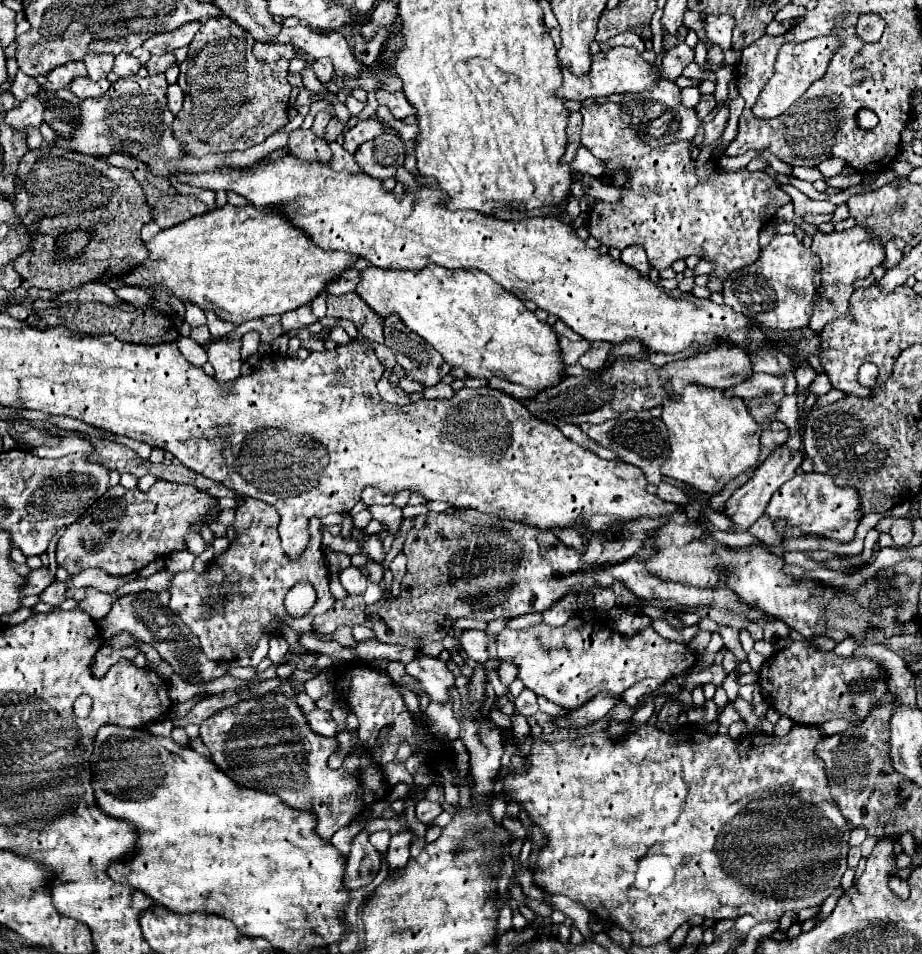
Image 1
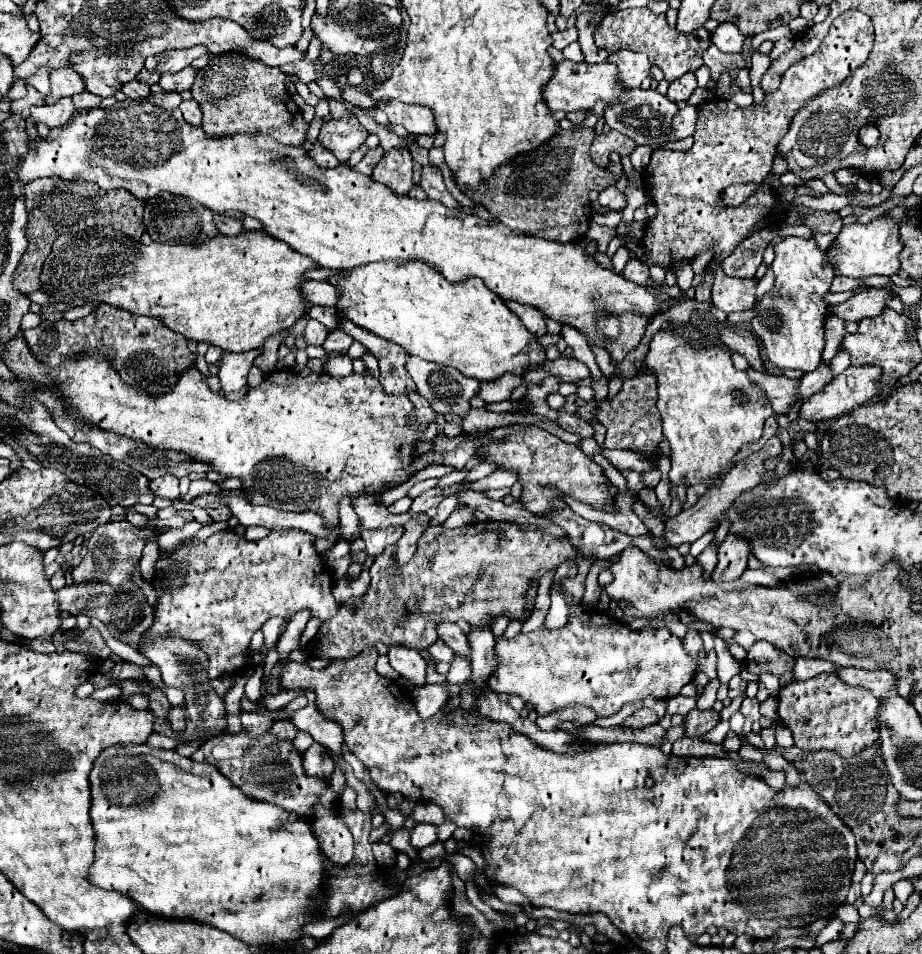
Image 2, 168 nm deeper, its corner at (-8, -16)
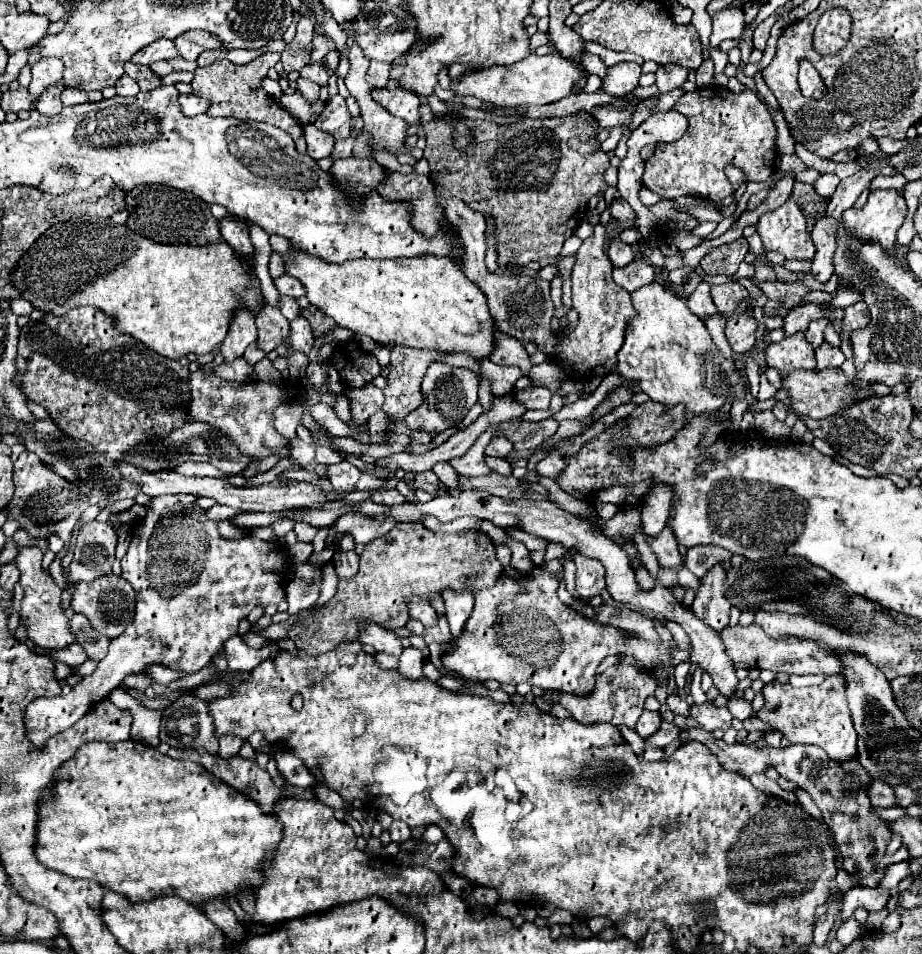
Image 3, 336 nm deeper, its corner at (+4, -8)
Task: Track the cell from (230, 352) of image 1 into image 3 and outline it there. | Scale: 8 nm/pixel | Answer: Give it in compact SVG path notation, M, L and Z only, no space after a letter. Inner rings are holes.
M237 308L231 320L231 328L221 344L221 354L225 362L233 362L235 358L243 356L245 348L255 340L257 340L255 314L247 308Z

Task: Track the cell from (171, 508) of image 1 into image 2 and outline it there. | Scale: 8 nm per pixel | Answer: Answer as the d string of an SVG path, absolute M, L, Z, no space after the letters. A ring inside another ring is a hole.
M151 518L145 522L145 526L133 526L129 520L117 520L117 522L105 522L91 534L87 542L87 554L83 560L73 568L73 580L75 582L89 582L99 580L107 582L111 586L119 586L123 580L129 580L129 574L133 568L139 566L141 552L149 542L157 542L163 532L167 532L167 526L157 526L157 518Z

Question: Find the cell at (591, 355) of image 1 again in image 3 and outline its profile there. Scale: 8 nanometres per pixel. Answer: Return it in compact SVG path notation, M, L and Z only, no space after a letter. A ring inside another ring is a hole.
M495 332L495 348L489 356L493 364L503 364L503 366L519 366L523 374L527 376L531 370L529 354L525 352L523 344L519 340L511 340L503 332Z

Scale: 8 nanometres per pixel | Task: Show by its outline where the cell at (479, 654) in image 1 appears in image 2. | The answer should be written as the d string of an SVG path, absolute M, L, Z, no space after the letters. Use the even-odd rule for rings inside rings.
M443 622L443 624L437 626L437 632L439 632L439 638L441 638L451 650L455 650L457 656L471 660L471 644L469 644L467 636L459 630L457 624Z

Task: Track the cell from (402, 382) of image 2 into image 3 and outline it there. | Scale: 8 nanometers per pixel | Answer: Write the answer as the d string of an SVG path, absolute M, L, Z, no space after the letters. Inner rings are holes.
M395 346L391 350L391 374L387 376L387 388L385 392L385 404L383 404L383 412L391 418L391 420L403 420L409 412L413 412L415 408L421 406L423 402L423 394L421 394L421 380L429 368L429 364L433 362L445 362L457 368L469 368L471 372L479 374L481 370L481 360L473 358L469 354L445 354L441 350L419 350L419 348L409 348L409 346Z

